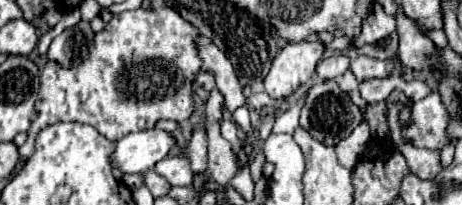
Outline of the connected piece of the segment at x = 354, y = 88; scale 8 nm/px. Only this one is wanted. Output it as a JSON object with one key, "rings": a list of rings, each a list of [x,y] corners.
{"rings":[[[346,70],[342,76],[338,76],[338,84],[340,84],[340,88],[342,88],[344,92],[348,92],[348,94],[352,96],[352,100],[354,100],[356,106],[364,108],[364,100],[362,100],[360,94],[358,94],[358,80],[356,80],[356,76],[354,76],[352,70]]]}

